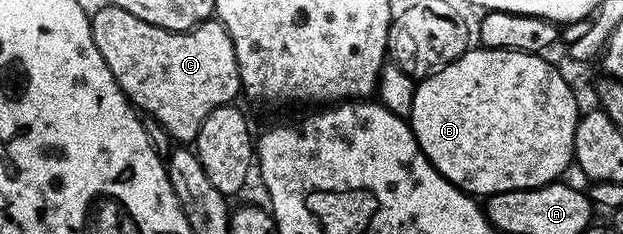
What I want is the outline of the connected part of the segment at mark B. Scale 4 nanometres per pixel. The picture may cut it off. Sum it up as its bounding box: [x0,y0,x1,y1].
[408,48,579,196]

